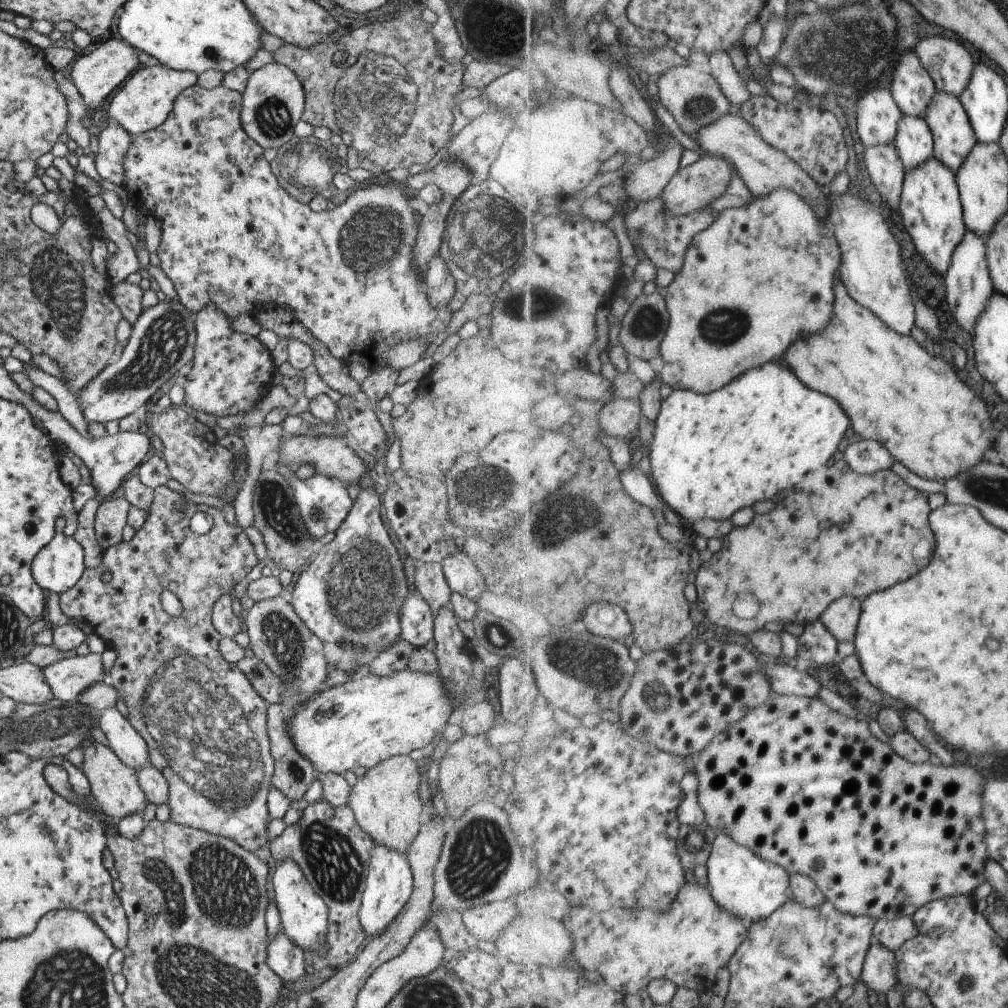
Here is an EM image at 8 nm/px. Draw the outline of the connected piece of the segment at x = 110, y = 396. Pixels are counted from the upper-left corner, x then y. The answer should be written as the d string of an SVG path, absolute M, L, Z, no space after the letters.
M160 297L155 306L142 310L139 318L133 322L131 326L131 334L126 340L125 348L121 352L121 356L109 361L107 366L99 370L95 376L91 378L91 382L87 382L85 386L79 390L79 398L76 399L81 414L88 422L105 424L108 421L121 422L125 416L138 413L148 400L149 396L169 378L177 374L177 371L192 360L193 346L195 346L195 330L194 322L191 321L190 313L174 298Z

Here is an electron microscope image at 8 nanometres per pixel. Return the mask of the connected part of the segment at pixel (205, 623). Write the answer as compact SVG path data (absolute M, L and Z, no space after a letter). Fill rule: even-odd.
M161 485L152 490L153 501L146 517L145 523L134 532L133 537L129 541L120 541L118 544L107 548L102 552L101 564L94 568L85 568L79 580L62 594L59 594L59 608L62 613L67 616L78 615L81 620L89 624L93 633L97 635L106 647L115 650L115 661L109 669L109 674L106 683L113 686L117 690L120 698L127 708L127 716L130 726L141 736L141 740L147 746L147 764L155 768L162 774L167 784L167 804L169 808L169 821L173 824L195 828L196 830L205 833L223 836L244 850L253 853L257 848L261 848L267 841L267 822L270 818L267 814L266 797L270 785L270 777L273 771L273 760L270 754L270 745L268 742L266 732L266 718L265 712L267 709L266 703L255 693L247 678L239 671L236 664L226 662L219 654L219 640L221 636L211 624L212 607L215 602L223 594L231 593L232 589L250 572L257 563L258 559L255 557L253 546L247 540L244 530L237 526L231 526L224 520L223 512L213 506L205 506L205 504L193 504L193 502L183 501L182 494L177 494L173 490L169 490L166 485ZM196 512L206 512L213 518L213 526L207 534L197 535L189 530L189 519ZM104 572L109 572L111 580L109 582L102 582L101 575ZM163 590L168 590L177 597L181 603L183 611L179 616L168 616L161 607L160 594Z

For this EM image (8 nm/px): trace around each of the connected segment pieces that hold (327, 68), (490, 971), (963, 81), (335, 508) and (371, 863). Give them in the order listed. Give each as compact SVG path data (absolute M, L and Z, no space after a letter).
M409 2L406 6L395 10L395 14L385 20L385 22L377 22L359 26L356 30L345 29L340 31L335 37L330 40L317 42L311 48L299 48L293 44L281 44L275 52L271 52L273 63L289 68L294 74L299 84L304 91L304 106L301 114L301 121L311 125L311 127L324 126L331 130L332 135L339 135L342 138L342 143L338 145L337 155L340 160L347 166L347 169L362 168L371 171L371 174L378 176L387 174L390 170L396 168L405 168L413 164L427 164L437 151L449 143L451 139L451 125L453 122L453 114L451 108L456 104L453 102L453 97L463 86L463 71L464 66L461 63L449 64L436 54L434 40L432 38L432 26L424 22L420 8L417 5Z
M459 951L446 964L457 979L477 989L487 988L497 976L497 962L493 955L483 951Z
M937 34L923 37L915 50L930 71L936 88L961 98L975 70L975 60L963 42Z
M290 470L287 484L293 492L293 502L297 506L299 518L311 538L319 539L329 532L335 533L341 522L347 516L351 508L351 498L343 484L337 478L327 478L323 474L314 474L310 478L301 480L295 476L294 470Z
M373 844L373 850L367 860L367 877L365 878L363 895L360 900L357 918L359 925L369 940L373 936L379 936L385 932L385 928L391 924L395 914L403 908L407 898L412 892L412 873L405 854L397 850L389 850L385 846Z

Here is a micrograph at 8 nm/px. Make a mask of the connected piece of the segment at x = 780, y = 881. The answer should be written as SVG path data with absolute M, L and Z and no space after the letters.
M718 833L706 866L712 897L734 917L749 916L753 923L763 921L792 898L791 875L785 868L736 843L727 833Z

